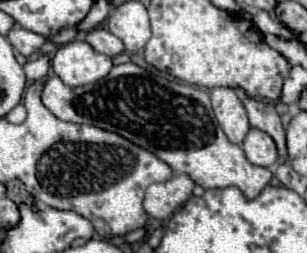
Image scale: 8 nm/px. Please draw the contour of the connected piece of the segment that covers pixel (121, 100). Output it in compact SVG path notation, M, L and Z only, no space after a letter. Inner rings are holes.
M134 63L112 67L112 71L90 85L68 87L60 77L48 77L42 103L62 121L86 123L122 135L138 147L154 153L168 163L174 173L186 173L204 189L216 187L240 187L248 199L254 199L272 179L272 173L264 167L248 163L240 145L226 139L218 125L210 95L204 89L170 81L168 75L156 69L144 69Z

